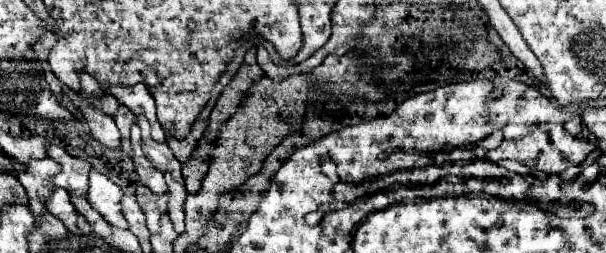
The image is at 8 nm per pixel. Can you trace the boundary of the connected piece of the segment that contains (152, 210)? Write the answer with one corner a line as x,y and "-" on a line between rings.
141,183
137,185
135,197
137,197
139,207
145,211
149,231
151,233
159,233
159,219
161,219
161,215
167,209
167,197
165,195
155,195
149,187
145,187

